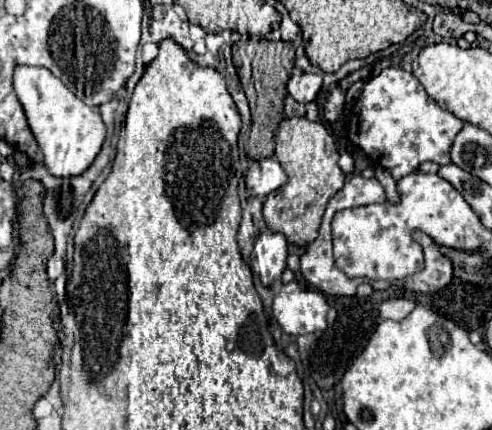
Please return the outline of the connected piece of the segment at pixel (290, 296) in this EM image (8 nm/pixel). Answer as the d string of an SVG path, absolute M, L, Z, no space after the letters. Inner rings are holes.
M301 282L283 284L273 300L273 316L281 330L291 336L323 330L327 326L327 312L327 296Z

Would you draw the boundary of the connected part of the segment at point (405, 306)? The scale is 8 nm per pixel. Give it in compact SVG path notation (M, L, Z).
M393 298L381 304L381 318L389 318L389 320L403 320L405 316L409 316L415 308L415 300L409 298Z

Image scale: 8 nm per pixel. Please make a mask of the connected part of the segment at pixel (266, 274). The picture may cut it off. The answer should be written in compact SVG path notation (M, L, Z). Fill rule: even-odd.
M267 230L259 236L251 254L251 268L259 274L263 286L271 286L281 278L287 268L287 256L287 240L283 234Z

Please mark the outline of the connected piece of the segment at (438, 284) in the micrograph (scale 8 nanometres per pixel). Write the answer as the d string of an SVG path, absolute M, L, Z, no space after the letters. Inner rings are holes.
M415 232L415 240L425 250L425 270L409 276L403 280L403 288L415 292L415 294L431 294L447 286L453 278L453 264L451 260L437 250L433 240L423 234Z

